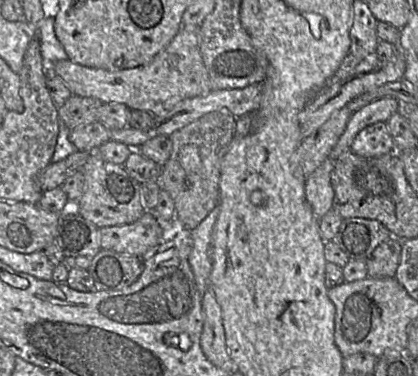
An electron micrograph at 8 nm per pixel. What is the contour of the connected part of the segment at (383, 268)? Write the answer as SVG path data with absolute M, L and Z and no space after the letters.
M392 236L373 250L365 261L369 277L395 277L401 258L401 242L402 240Z

